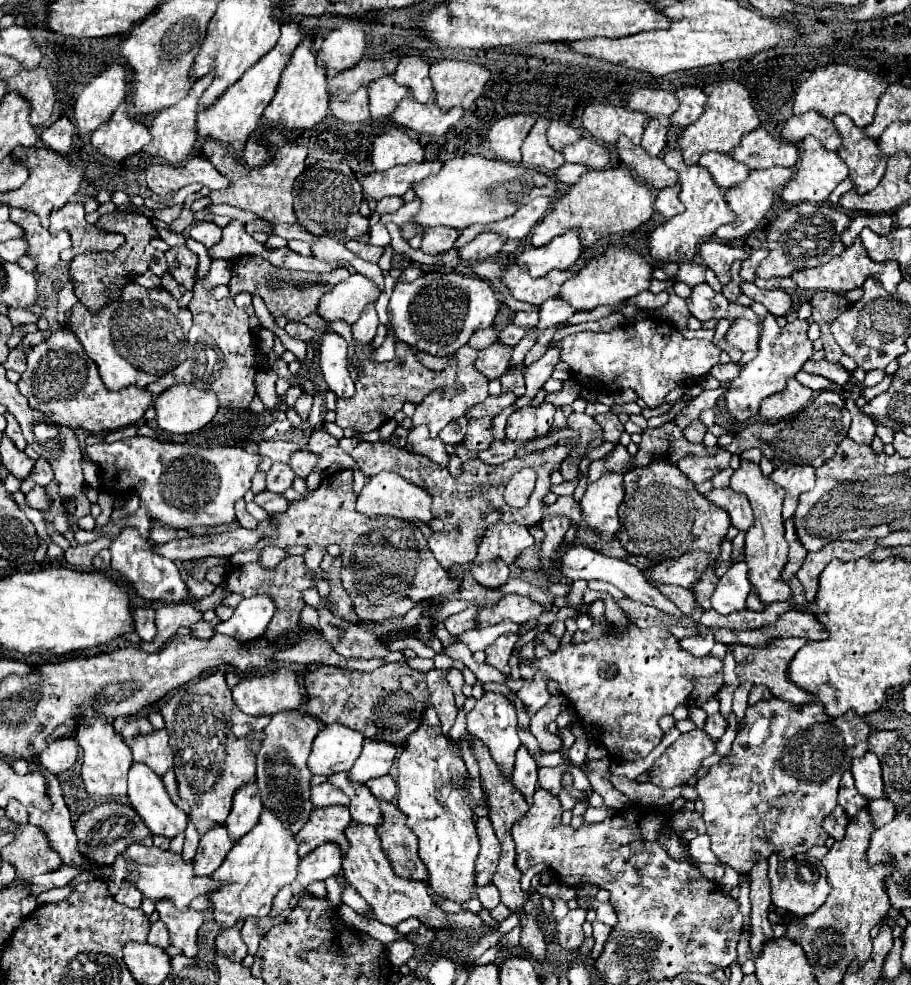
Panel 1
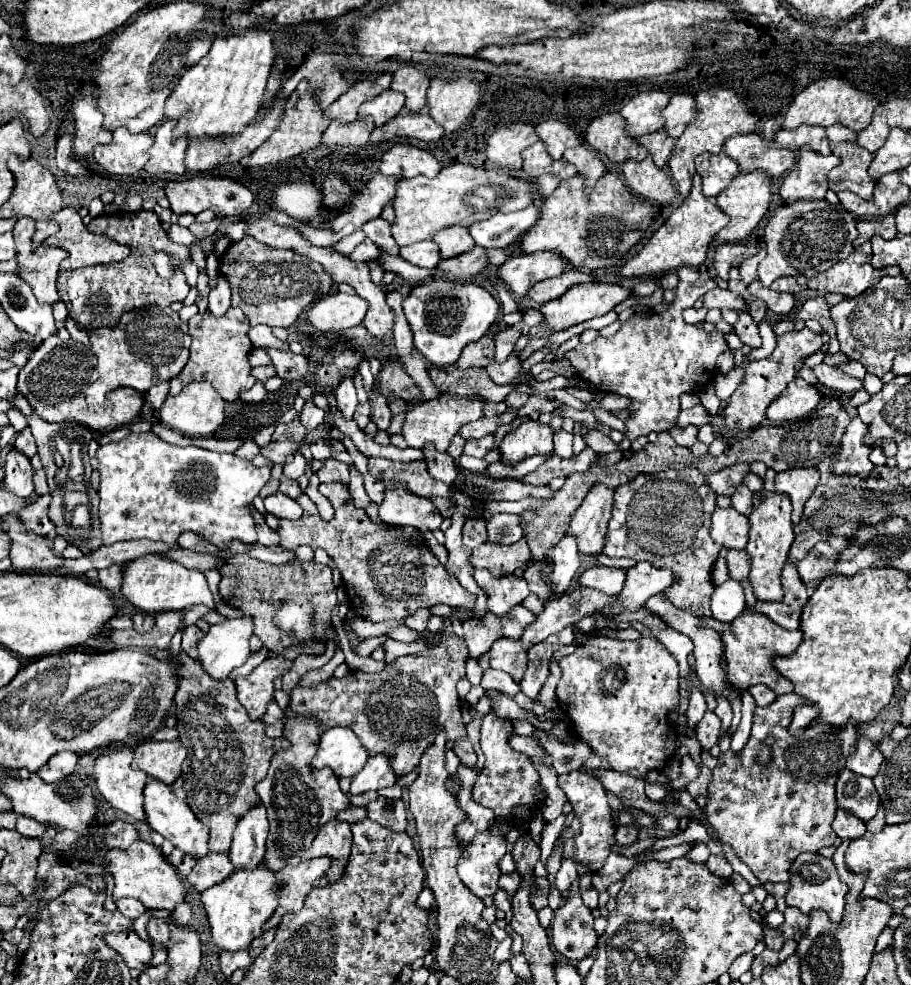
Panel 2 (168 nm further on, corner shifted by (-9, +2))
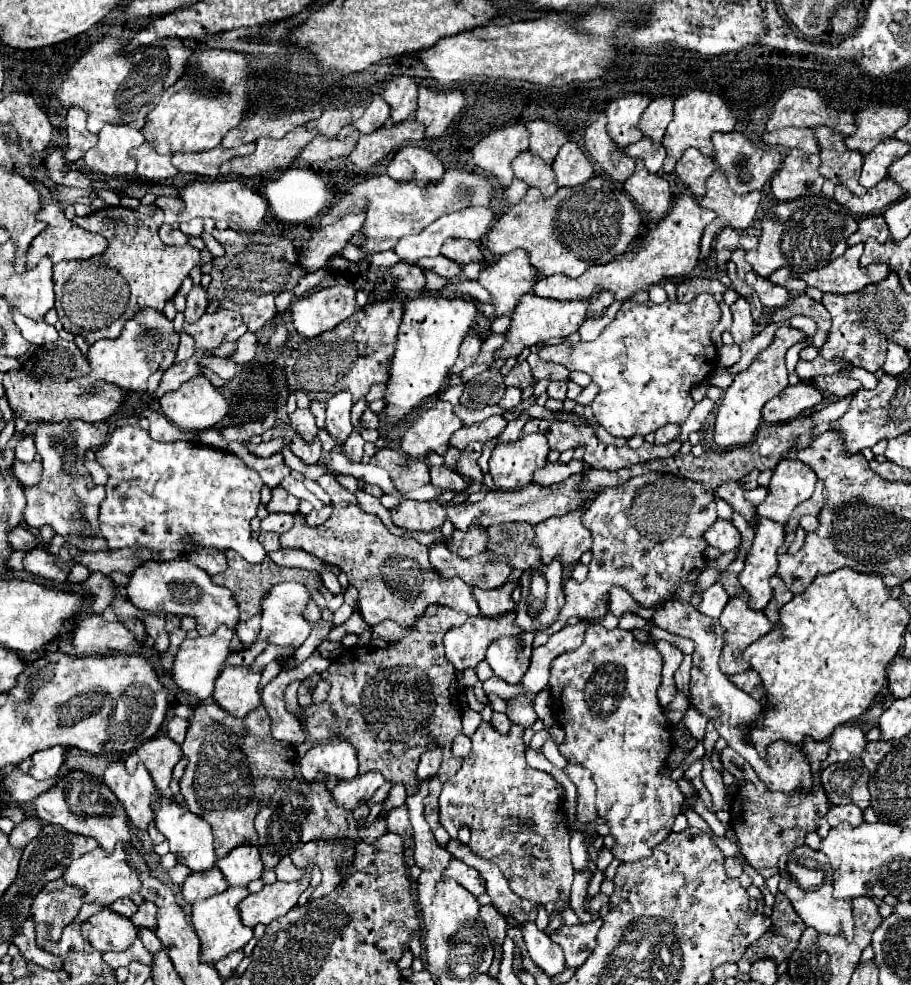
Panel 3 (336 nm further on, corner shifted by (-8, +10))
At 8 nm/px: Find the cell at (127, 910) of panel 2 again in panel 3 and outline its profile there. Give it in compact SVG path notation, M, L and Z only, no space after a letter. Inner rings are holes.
M120 898L120 900L116 900L116 902L110 904L110 910L118 912L118 914L122 914L122 916L126 916L126 918L130 918L130 916L136 912L136 908L138 908L138 906L136 906L130 898Z

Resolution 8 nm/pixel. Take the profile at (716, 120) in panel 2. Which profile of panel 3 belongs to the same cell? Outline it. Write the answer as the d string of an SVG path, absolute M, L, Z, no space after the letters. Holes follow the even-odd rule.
M692 90L690 94L678 98L674 102L674 120L668 124L668 130L662 138L662 144L666 148L666 160L662 170L664 172L674 172L676 162L682 158L684 150L694 146L701 148L707 156L713 156L713 145L711 136L714 132L732 132L738 124L738 118L732 114L730 106L726 104L726 100L714 92L706 92L706 90Z

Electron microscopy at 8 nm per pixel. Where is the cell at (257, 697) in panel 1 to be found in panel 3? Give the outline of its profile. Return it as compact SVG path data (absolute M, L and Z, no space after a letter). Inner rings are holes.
M248 666L224 668L212 694L214 700L230 714L238 718L246 716L260 704L260 674L262 672L252 672Z

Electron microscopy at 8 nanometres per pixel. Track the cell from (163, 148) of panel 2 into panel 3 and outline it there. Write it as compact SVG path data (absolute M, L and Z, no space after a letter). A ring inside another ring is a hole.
M144 142L142 146L134 148L130 154L134 154L138 162L136 174L146 180L158 182L158 180L166 180L178 174L178 170L172 164L172 154L164 154L164 156L158 154L156 146L150 142Z

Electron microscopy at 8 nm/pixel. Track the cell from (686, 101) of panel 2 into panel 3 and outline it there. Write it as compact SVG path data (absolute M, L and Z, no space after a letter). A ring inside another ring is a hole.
M670 96L652 100L652 104L646 108L640 120L640 128L644 130L644 136L652 138L654 142L660 142L664 138L664 130L672 120L672 106L674 106L674 98Z

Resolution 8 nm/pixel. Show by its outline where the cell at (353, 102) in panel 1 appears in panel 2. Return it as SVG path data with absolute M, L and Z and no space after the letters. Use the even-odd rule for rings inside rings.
M371 118L355 120L351 124L341 124L339 120L335 120L325 130L321 144L323 146L357 146L357 148L361 148L367 144L373 128L375 126L373 126Z

